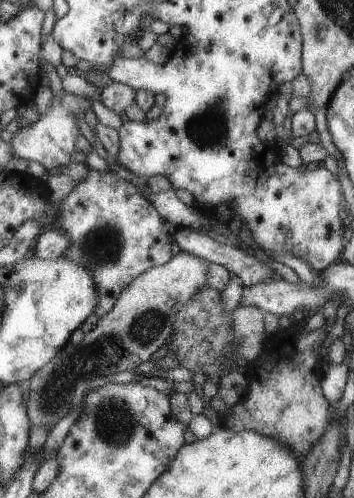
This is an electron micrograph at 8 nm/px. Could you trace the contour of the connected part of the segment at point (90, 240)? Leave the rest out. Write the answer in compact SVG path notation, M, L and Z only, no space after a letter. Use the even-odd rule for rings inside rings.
M89 168L86 178L76 181L71 193L60 202L57 202L61 212L58 226L63 228L71 236L71 246L65 252L66 256L73 258L75 262L81 262L85 266L95 268L95 276L99 282L99 306L96 313L102 317L115 308L117 301L122 297L127 286L134 278L150 268L161 266L177 256L182 248L174 240L177 226L163 220L153 205L145 200L135 186L121 179L111 172L104 172Z

